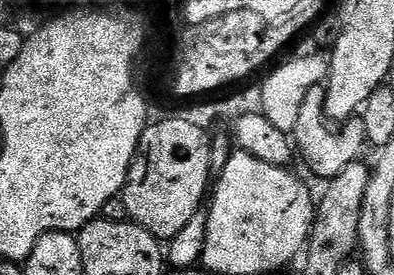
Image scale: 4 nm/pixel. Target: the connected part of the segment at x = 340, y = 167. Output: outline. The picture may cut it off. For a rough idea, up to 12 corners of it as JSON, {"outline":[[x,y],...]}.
{"outline":[[326,85],[309,88],[293,131],[298,157],[322,180],[368,145],[362,117],[338,128]]}

